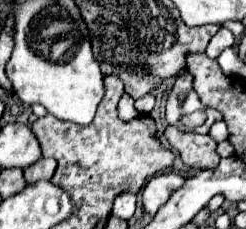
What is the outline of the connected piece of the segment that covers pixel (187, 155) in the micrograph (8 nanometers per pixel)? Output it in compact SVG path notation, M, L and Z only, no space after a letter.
M167 127L165 137L171 143L171 147L181 155L183 163L191 169L213 169L221 161L215 147L217 143L209 135L199 133L185 133L177 127Z

